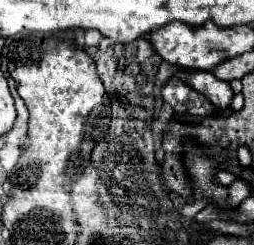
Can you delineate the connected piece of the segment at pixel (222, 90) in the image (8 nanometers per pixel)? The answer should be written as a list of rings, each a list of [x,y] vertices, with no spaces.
[[[183,70],[177,72],[179,78],[189,80],[189,86],[193,86],[195,90],[203,92],[217,108],[229,108],[231,100],[233,100],[233,90],[227,82],[219,80],[213,72],[193,72],[193,74],[185,74]]]

